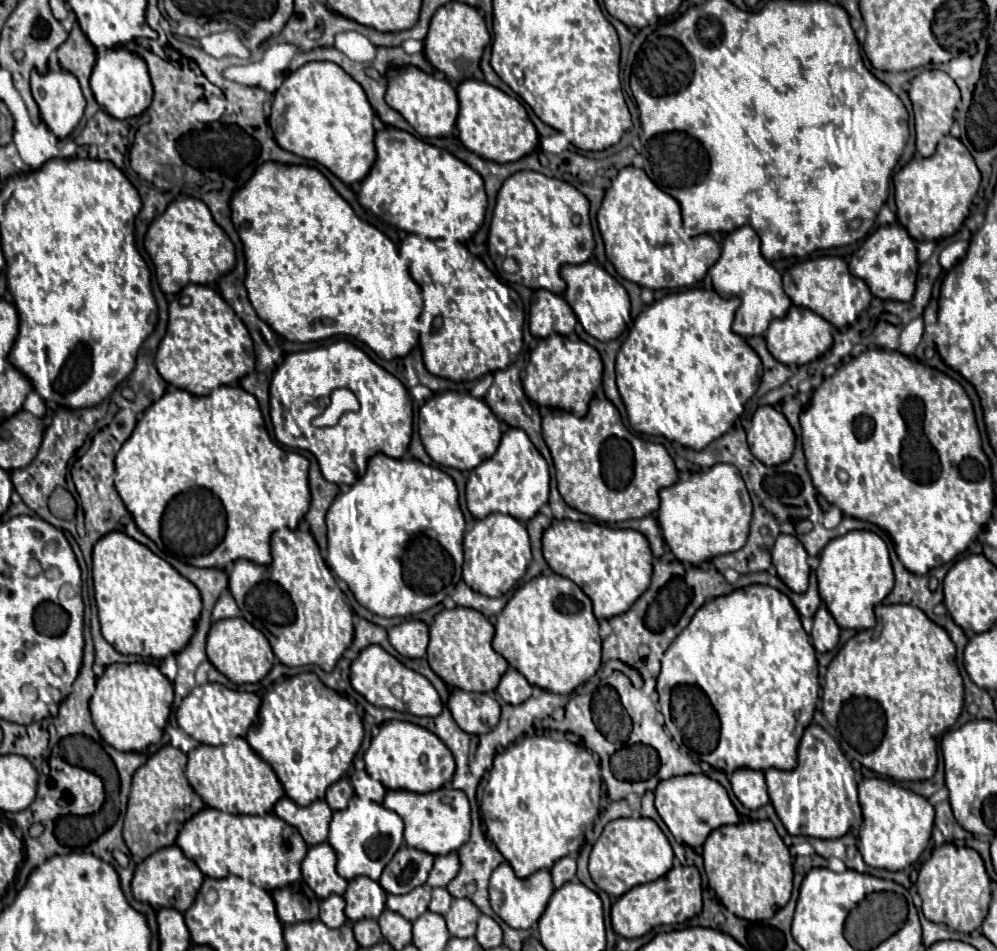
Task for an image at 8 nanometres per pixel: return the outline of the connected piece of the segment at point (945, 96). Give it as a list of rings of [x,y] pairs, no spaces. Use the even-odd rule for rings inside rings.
[[[924,70],[910,82],[908,96],[910,96],[912,108],[914,108],[916,150],[920,156],[932,156],[938,140],[950,132],[950,126],[954,122],[954,110],[956,110],[956,104],[960,100],[960,90],[958,90],[956,82],[946,72]]]

